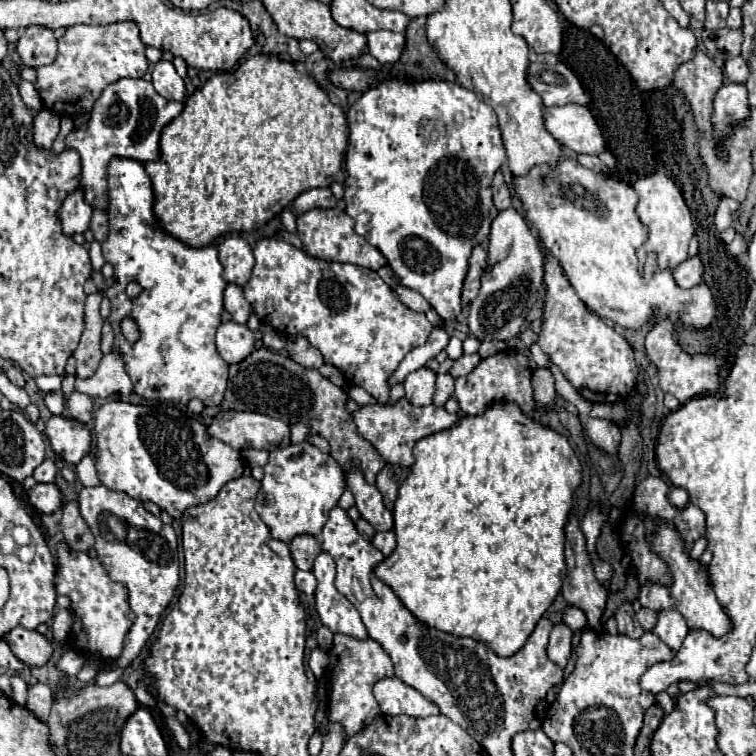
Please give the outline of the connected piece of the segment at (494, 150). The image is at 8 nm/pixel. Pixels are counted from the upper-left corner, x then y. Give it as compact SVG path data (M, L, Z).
M389 79L389 81L379 83L377 89L369 89L361 95L361 99L349 109L347 123L349 123L349 149L345 157L347 179L343 185L345 185L345 203L347 203L345 211L349 217L353 217L355 231L363 235L373 247L377 247L385 255L389 267L395 271L403 287L419 291L429 301L431 309L435 309L443 321L455 319L461 313L461 287L463 287L463 279L467 273L467 261L469 261L471 249L487 239L491 221L497 217L495 205L491 201L491 181L493 181L495 171L507 161L507 155L505 155L505 147L501 141L501 131L499 131L495 111L487 107L487 103L483 103L473 91L465 89L459 83L433 81L433 79L405 83L405 81Z

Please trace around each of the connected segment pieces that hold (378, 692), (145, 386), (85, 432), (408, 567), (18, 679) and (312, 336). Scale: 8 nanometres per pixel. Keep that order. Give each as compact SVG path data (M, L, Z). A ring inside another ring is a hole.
M387 677L375 683L375 699L385 715L409 715L409 717L429 717L439 715L439 707L425 699L419 691L405 685L397 677Z
M113 157L109 163L109 237L101 245L103 257L107 263L115 267L117 283L107 289L105 297L111 301L109 323L115 333L113 349L119 349L127 361L127 373L133 381L133 389L137 395L145 399L159 399L171 403L189 403L193 397L203 401L207 407L215 407L223 401L223 393L227 387L227 363L215 349L215 331L221 323L223 311L223 267L217 259L217 249L213 245L191 249L185 243L173 239L157 225L153 217L153 187L151 179L145 173L141 161L129 157ZM129 281L137 281L143 291L131 299L125 295L125 285ZM131 317L137 323L139 339L129 343L121 331L121 321Z
M51 417L45 427L45 435L53 447L53 451L67 463L77 465L91 449L91 433L89 429L65 417Z
M515 403L491 405L481 417L465 415L457 427L433 433L417 441L413 447L413 455L415 455L415 465L411 467L411 473L405 479L405 483L399 487L399 495L393 509L393 519L395 519L393 531L397 535L397 547L385 561L381 561L373 569L373 573L393 589L393 593L417 617L417 621L427 623L429 627L435 627L437 631L443 633L451 633L451 635L455 633L457 637L471 637L473 641L489 647L497 657L513 657L517 651L523 649L537 621L543 617L547 607L555 601L563 585L563 579L567 575L567 565L563 555L563 543L565 543L563 527L573 507L573 493L581 483L581 465L563 435L529 419L519 411L519 407L515 407Z
M13 675L11 677L11 687L13 687L13 701L23 707L25 701L27 701L27 683L23 681L21 675Z
M265 237L257 241L253 247L253 255L253 275L243 287L243 293L259 321L271 325L285 337L303 335L313 347L321 351L325 363L339 367L353 385L361 385L367 393L375 395L379 403L385 403L391 391L391 387L387 387L389 375L397 369L397 365L411 349L427 341L433 329L433 325L425 319L425 313L415 313L405 307L397 299L393 289L375 271L349 263L315 259L305 251L293 247L291 243L283 241L281 237Z

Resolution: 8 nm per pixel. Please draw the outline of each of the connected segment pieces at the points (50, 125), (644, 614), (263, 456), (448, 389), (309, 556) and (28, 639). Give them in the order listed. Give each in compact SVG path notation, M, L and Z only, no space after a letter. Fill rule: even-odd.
M41 109L33 119L33 143L39 149L51 149L55 137L59 133L59 115L53 111Z
M639 609L637 611L637 621L641 623L641 627L645 629L645 631L653 631L653 627L655 627L655 623L657 623L657 613L655 611L651 611L651 609Z
M245 449L245 451L241 451L241 455L245 457L245 461L247 461L251 467L255 467L255 465L265 465L265 463L267 463L267 457L269 457L267 451L257 451L257 449Z
M449 373L437 375L433 405L435 405L435 407L443 407L443 405L447 403L447 399L451 399L451 397L453 397L453 377L451 377Z
M297 535L289 543L289 551L291 551L291 557L293 557L295 565L301 571L311 571L315 557L321 553L321 547L317 545L313 535Z
M15 627L1 639L11 647L13 655L27 667L45 665L51 657L49 641L37 631L29 631L25 627Z

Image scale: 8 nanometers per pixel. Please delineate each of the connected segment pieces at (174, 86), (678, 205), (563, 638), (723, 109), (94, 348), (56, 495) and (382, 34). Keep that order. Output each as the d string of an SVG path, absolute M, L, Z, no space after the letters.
M157 61L151 67L151 81L155 91L165 97L165 99L175 99L175 101L183 101L185 99L185 83L183 79L177 75L175 67L171 61Z
M659 173L637 179L633 183L633 189L639 195L637 217L649 231L647 241L637 249L639 269L643 269L649 253L657 253L659 269L675 269L681 261L687 259L687 247L689 247L689 241L695 233L693 223L691 223L691 213L683 201L681 189L673 183L673 179L669 179L667 175L659 175Z
M563 623L555 625L549 637L549 647L547 647L549 659L559 665L561 669L567 665L567 659L571 655L571 629Z
M725 83L713 101L713 131L717 137L731 133L731 123L747 119L749 103L747 103L747 89L739 83Z
M101 293L89 295L87 303L85 303L85 331L83 331L79 347L73 353L73 357L77 361L77 377L81 377L81 379L91 377L97 371L99 361L103 357L103 353L101 353L101 327L105 321L99 315L101 297L103 297Z
M37 483L27 491L29 503L39 513L55 513L61 505L61 493L55 483Z
M371 31L367 33L367 51L383 65L395 63L405 47L405 35L395 31Z

